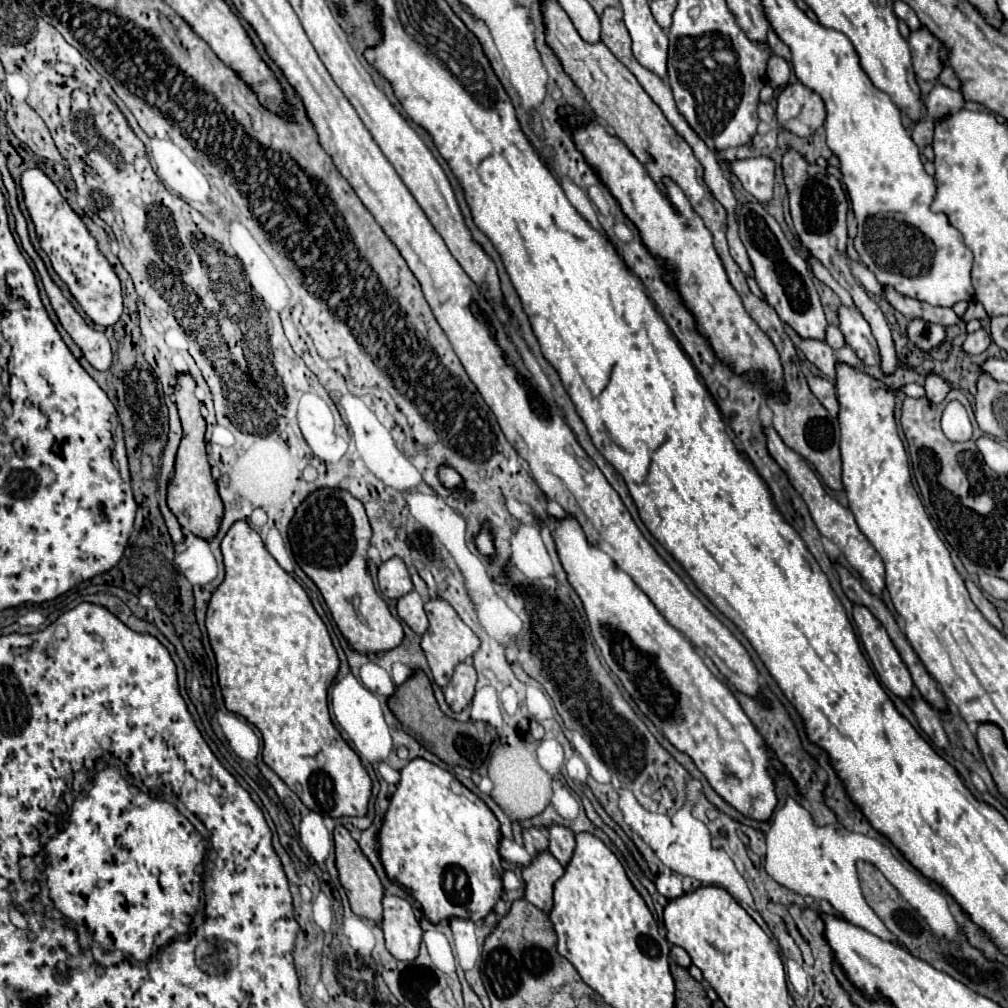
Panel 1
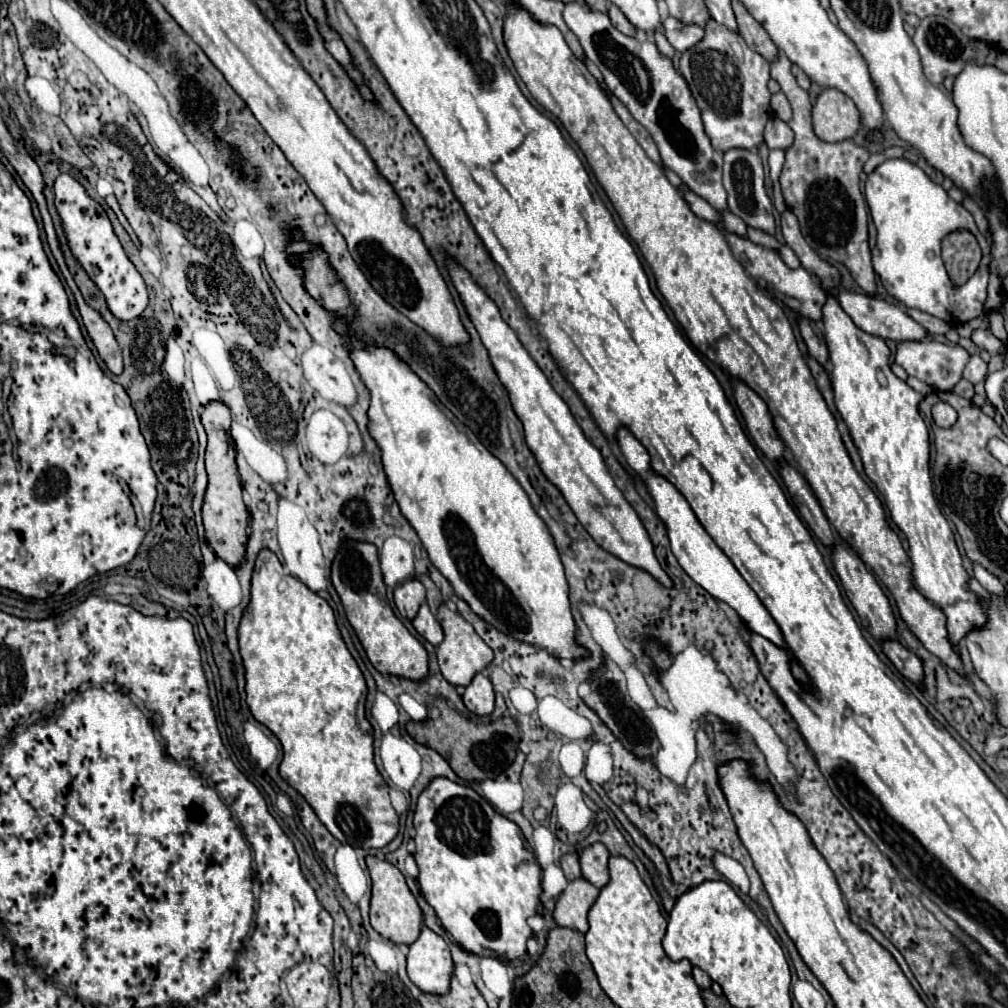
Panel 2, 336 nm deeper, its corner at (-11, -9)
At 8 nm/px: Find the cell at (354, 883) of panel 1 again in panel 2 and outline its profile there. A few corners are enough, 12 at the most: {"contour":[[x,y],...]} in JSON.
{"contour":[[367,855],[373,929],[411,945],[423,925],[405,877]]}

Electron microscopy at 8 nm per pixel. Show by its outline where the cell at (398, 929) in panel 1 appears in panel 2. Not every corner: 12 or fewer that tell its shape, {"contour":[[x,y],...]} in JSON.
{"contour":[[421,927],[407,953],[409,979],[447,993],[453,973],[443,937]]}

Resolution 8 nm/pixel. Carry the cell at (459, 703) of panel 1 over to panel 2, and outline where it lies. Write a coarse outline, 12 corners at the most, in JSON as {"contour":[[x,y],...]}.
{"contour":[[477,673],[465,687],[471,713],[489,715],[495,693],[487,675]]}

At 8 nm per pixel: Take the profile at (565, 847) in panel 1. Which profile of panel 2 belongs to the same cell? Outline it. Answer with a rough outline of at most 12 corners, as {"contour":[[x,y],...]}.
{"contour":[[607,847],[579,853],[581,873],[597,889],[609,881]]}

